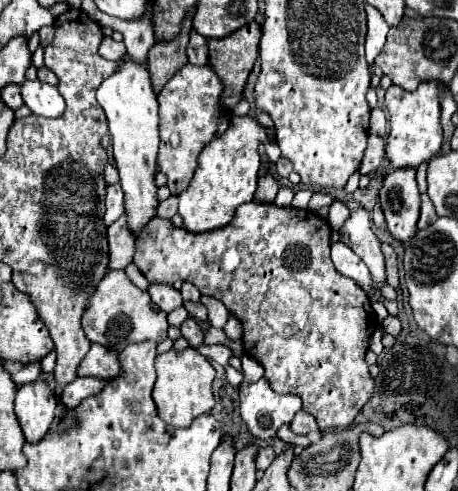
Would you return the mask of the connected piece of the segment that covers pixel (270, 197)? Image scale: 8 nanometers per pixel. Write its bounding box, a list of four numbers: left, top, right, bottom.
[253,174,279,202]

